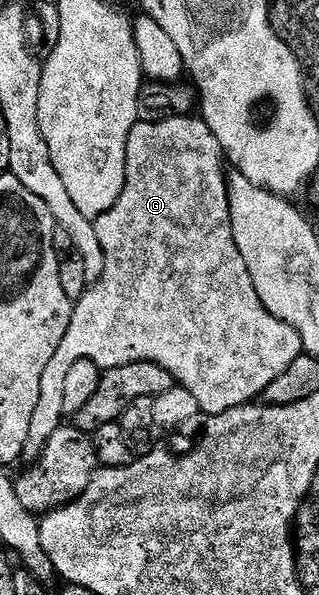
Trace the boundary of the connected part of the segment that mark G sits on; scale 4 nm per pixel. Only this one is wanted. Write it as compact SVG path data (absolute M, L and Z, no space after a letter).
M176 115L173 117L158 117L154 123L139 121L132 129L126 146L126 180L124 181L124 193L99 219L94 220L96 237L100 237L100 249L104 249L104 273L94 283L87 286L82 298L74 303L72 321L68 325L68 333L64 333L64 341L60 341L60 349L56 349L52 361L44 368L44 377L40 377L40 402L36 404L36 410L32 412L32 426L28 429L28 441L24 441L22 459L33 461L40 457L44 445L48 445L48 437L56 433L56 429L63 426L64 416L64 381L68 378L68 369L76 365L76 361L90 359L97 367L119 367L129 363L148 361L168 369L172 373L177 386L188 389L192 397L196 397L196 405L203 416L219 415L233 407L243 407L245 403L253 403L296 361L298 355L303 354L300 333L292 329L284 321L272 317L268 309L264 309L264 301L256 293L256 285L252 285L252 277L248 277L248 265L244 265L244 257L240 257L240 249L236 249L236 237L232 237L232 217L228 209L228 167L224 162L224 152L220 141L208 129L208 125L200 117L190 115Z

